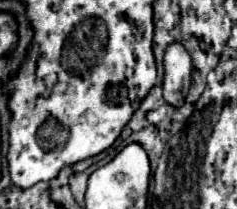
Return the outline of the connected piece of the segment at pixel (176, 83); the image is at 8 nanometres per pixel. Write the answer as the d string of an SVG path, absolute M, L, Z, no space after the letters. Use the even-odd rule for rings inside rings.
M173 42L165 48L163 56L163 68L165 68L165 78L163 78L163 98L171 106L181 106L185 102L187 90L191 86L191 58L189 52L179 44Z

